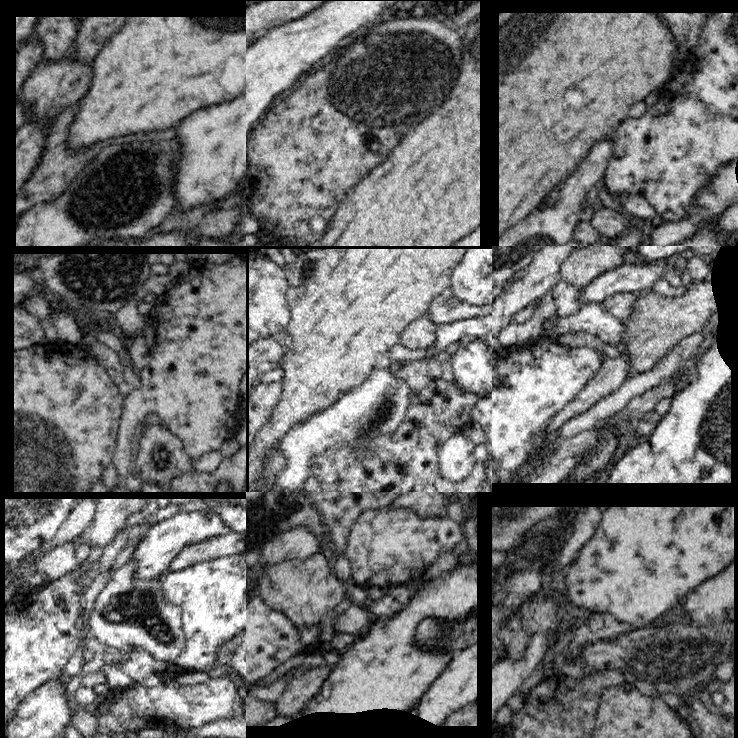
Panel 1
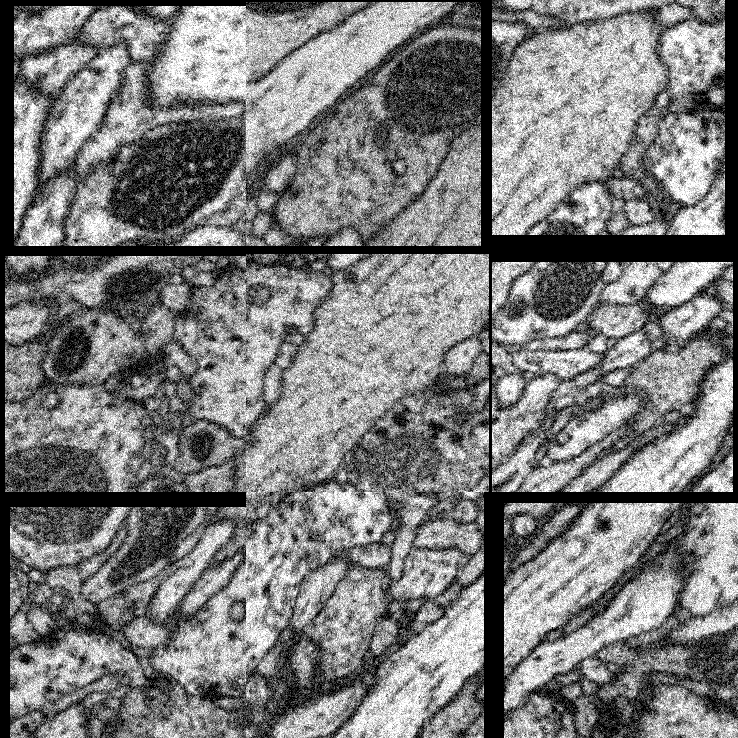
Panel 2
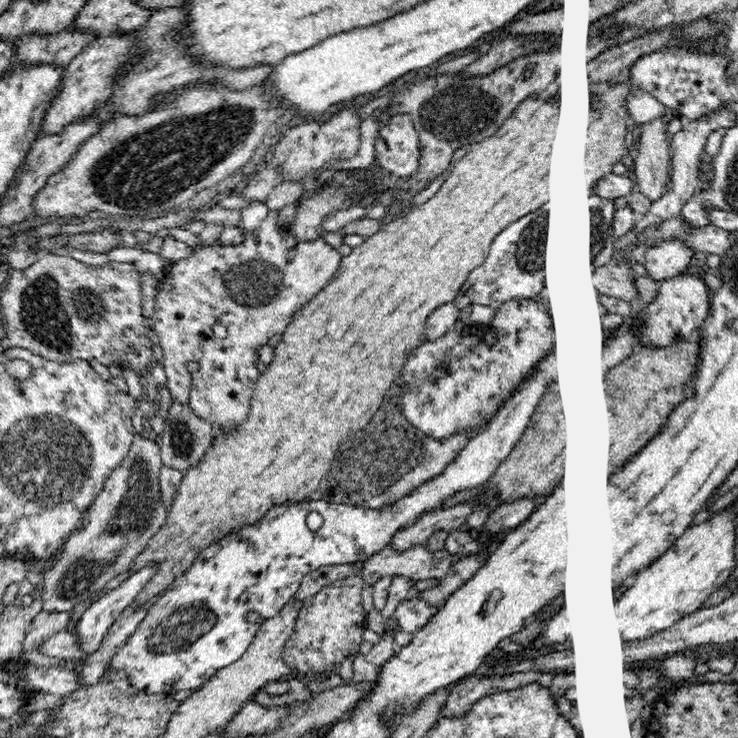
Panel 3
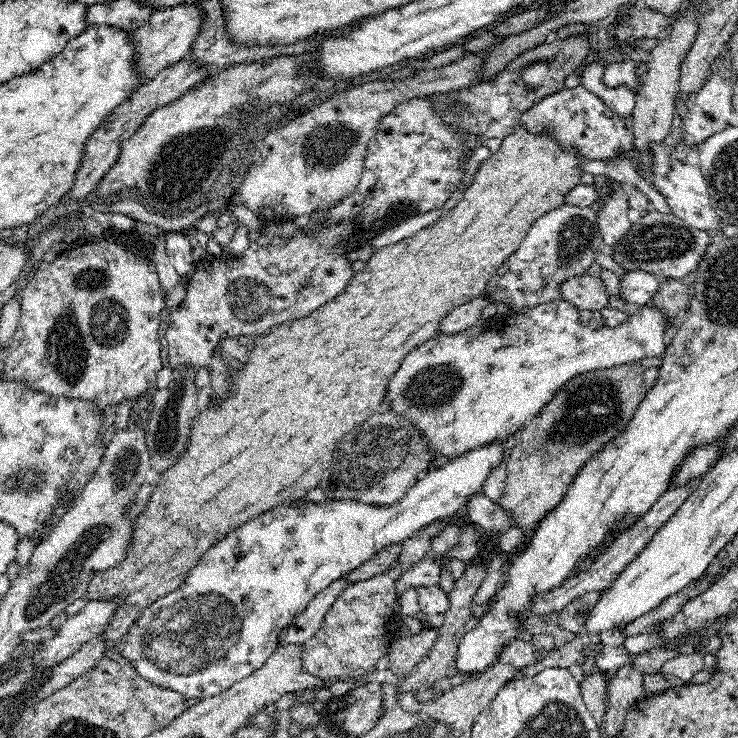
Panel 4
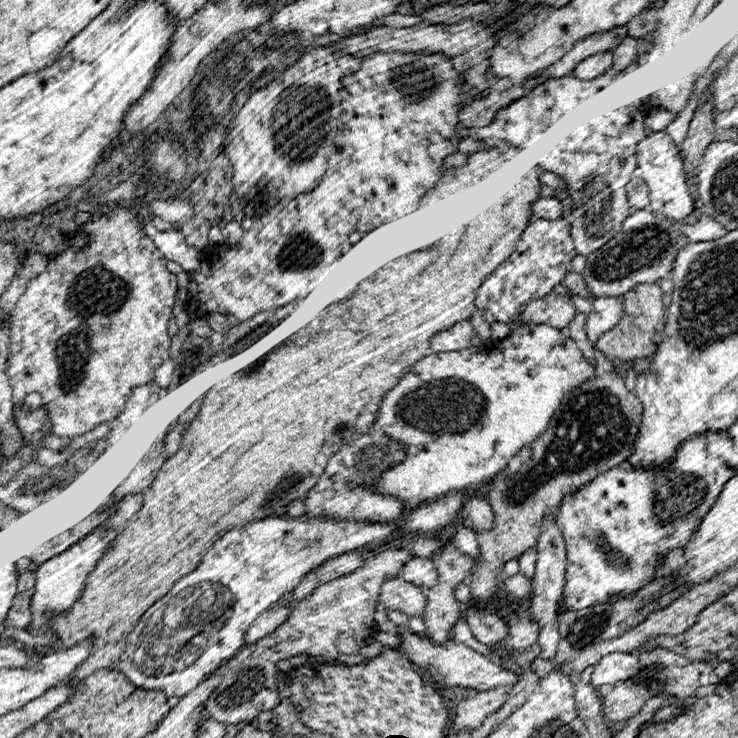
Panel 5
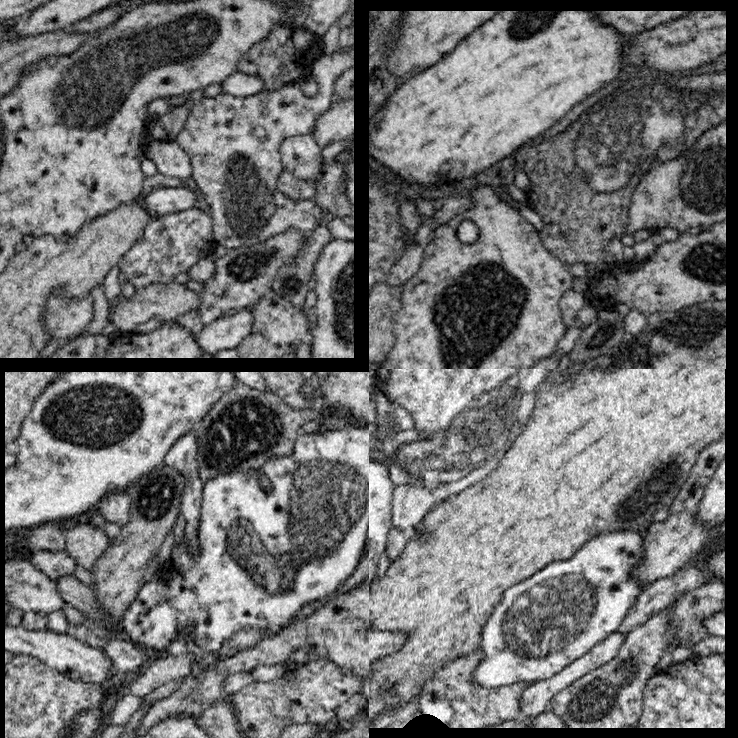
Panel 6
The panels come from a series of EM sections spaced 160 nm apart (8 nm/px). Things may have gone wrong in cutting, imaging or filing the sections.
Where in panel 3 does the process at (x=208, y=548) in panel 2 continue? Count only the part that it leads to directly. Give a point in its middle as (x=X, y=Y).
(x=96, y=624)

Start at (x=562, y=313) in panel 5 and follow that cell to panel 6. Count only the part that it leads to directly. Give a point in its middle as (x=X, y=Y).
(x=163, y=303)

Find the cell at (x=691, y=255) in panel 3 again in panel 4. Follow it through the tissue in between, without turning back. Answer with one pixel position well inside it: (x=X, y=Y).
(x=639, y=287)

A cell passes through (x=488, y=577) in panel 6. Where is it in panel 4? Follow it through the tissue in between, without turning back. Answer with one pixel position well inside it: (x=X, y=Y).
(x=318, y=376)

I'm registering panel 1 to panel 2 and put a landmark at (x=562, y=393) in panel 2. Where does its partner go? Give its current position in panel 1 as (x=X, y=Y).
(x=503, y=352)

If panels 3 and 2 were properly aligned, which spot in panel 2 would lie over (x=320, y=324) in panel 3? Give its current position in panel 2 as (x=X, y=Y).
(x=325, y=329)

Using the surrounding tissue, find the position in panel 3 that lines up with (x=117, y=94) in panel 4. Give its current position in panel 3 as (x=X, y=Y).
(x=79, y=98)

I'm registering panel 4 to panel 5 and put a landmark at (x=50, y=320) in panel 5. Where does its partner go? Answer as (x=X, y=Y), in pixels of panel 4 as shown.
(x=49, y=314)

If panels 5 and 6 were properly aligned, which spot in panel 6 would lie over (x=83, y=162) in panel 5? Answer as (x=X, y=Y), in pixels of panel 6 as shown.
(x=472, y=167)

